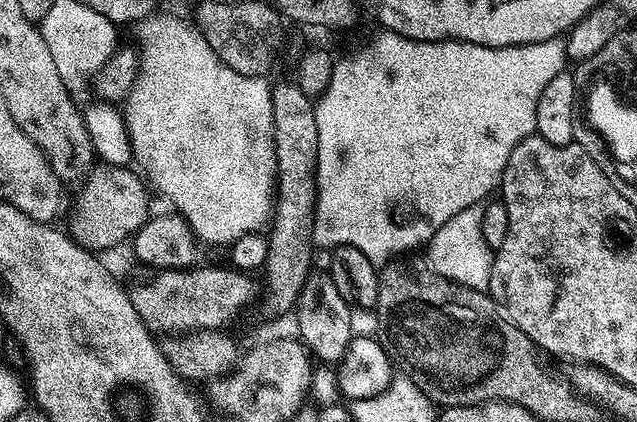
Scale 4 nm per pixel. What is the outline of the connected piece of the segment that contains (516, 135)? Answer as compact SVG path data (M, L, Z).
M380 31L364 53L357 57L337 60L332 66L330 83L315 98L316 123L318 125L318 155L316 156L315 188L318 196L314 201L314 241L325 251L340 245L358 247L366 259L377 263L387 263L401 255L408 255L411 249L427 246L431 236L446 219L451 219L458 211L469 208L472 203L484 201L497 192L510 151L522 143L522 139L536 133L536 108L538 95L546 88L546 83L554 75L565 72L567 60L566 45L560 37L546 39L542 43L511 45L510 47L482 47L465 41L415 41L391 31Z

